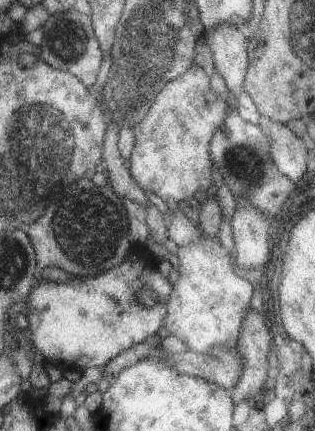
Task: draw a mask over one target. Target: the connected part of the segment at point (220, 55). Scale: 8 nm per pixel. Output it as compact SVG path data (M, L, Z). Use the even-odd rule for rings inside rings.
M219 24L211 32L203 32L207 46L211 48L215 74L225 80L227 92L237 98L243 92L243 78L249 68L247 40L231 24Z

